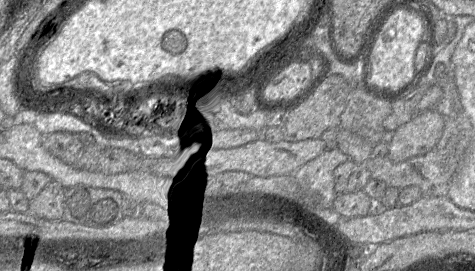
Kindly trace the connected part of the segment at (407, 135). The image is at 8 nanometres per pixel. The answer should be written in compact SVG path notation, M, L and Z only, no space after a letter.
M435 109L417 112L409 122L393 132L387 157L393 162L402 162L424 155L436 146L442 136L443 129L444 119Z

